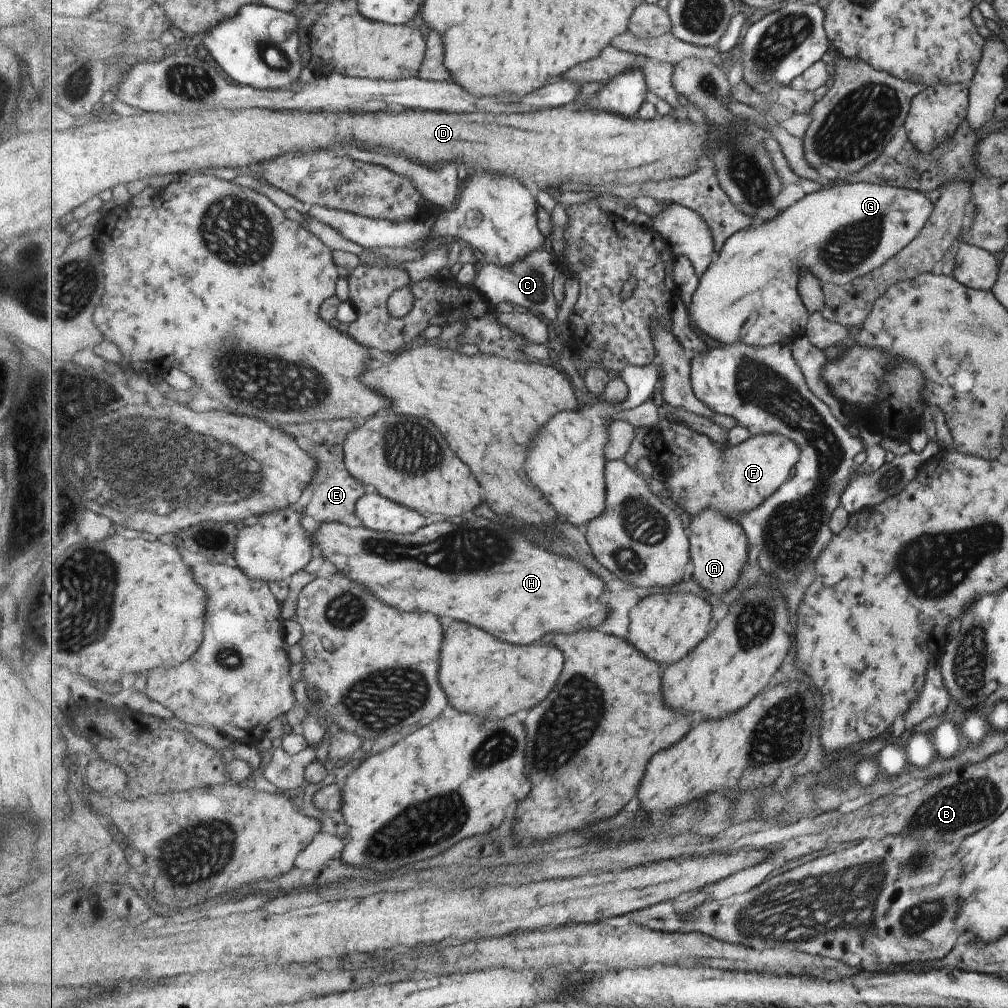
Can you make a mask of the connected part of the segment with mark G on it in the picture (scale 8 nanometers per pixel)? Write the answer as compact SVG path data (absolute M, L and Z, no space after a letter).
M882 182L877 184L872 183L854 183L854 184L842 184L831 187L821 187L819 190L805 195L802 199L799 199L794 205L785 209L777 218L773 218L771 222L762 222L756 228L748 228L736 232L725 244L725 248L716 254L715 259L709 266L709 270L703 274L700 278L699 288L693 296L693 304L691 304L691 318L689 319L690 328L695 326L721 344L735 344L735 342L745 342L749 346L771 346L779 343L790 343L801 336L805 336L807 333L807 326L809 322L809 310L805 308L805 303L801 298L800 293L800 280L801 272L803 270L809 270L811 276L815 276L817 280L822 283L834 284L835 286L843 286L848 282L851 282L853 278L859 278L875 268L880 266L889 260L891 256L897 254L903 246L905 246L916 234L919 229L925 224L931 210L933 208L933 202L929 202L929 198L921 192L915 192L915 190L909 190L909 188L897 188L894 186L885 186Z

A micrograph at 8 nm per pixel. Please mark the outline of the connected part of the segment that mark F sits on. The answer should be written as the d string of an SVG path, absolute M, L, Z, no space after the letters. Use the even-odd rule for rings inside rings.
M664 412L660 413L659 422L652 435L653 446L649 458L653 465L661 470L665 483L664 493L690 517L705 510L717 510L740 523L739 518L743 514L765 504L765 500L769 500L795 474L795 468L801 458L799 444L783 434L758 434L741 444L729 445L728 441L721 444L703 432L687 428L679 420L671 420Z

